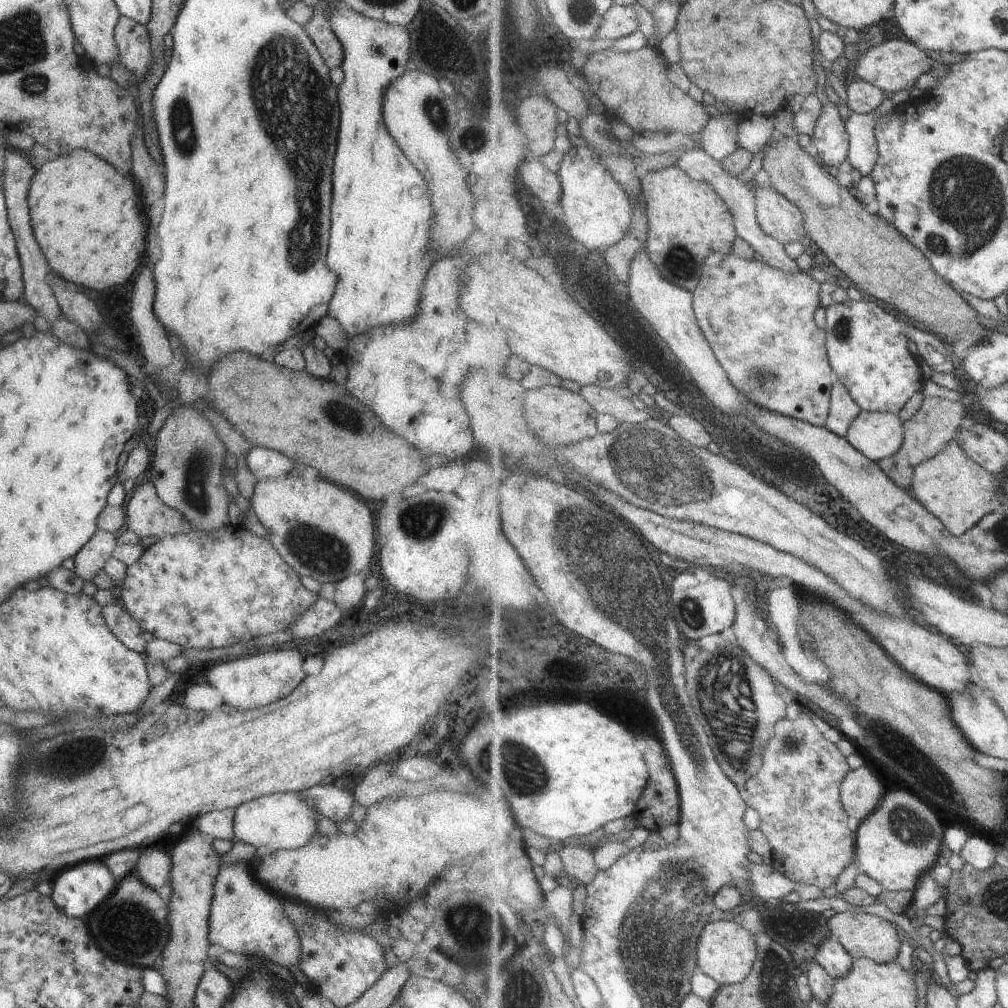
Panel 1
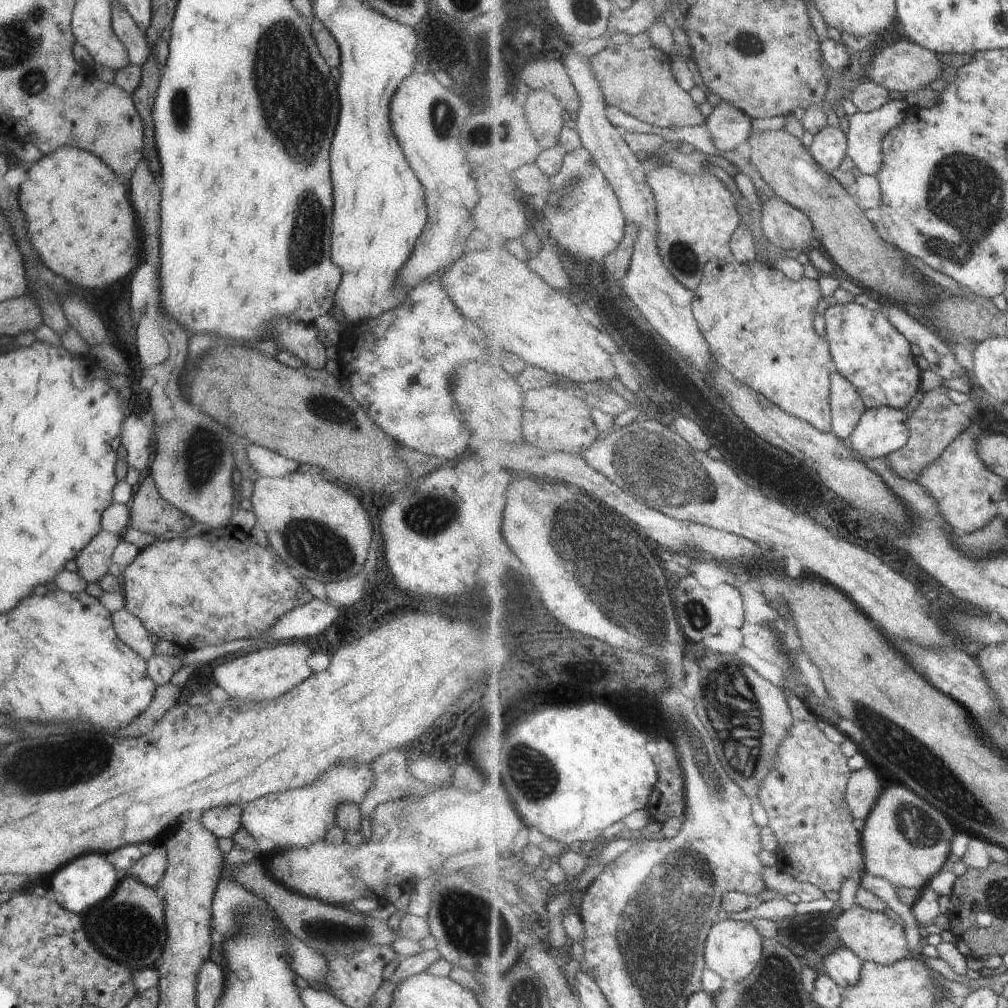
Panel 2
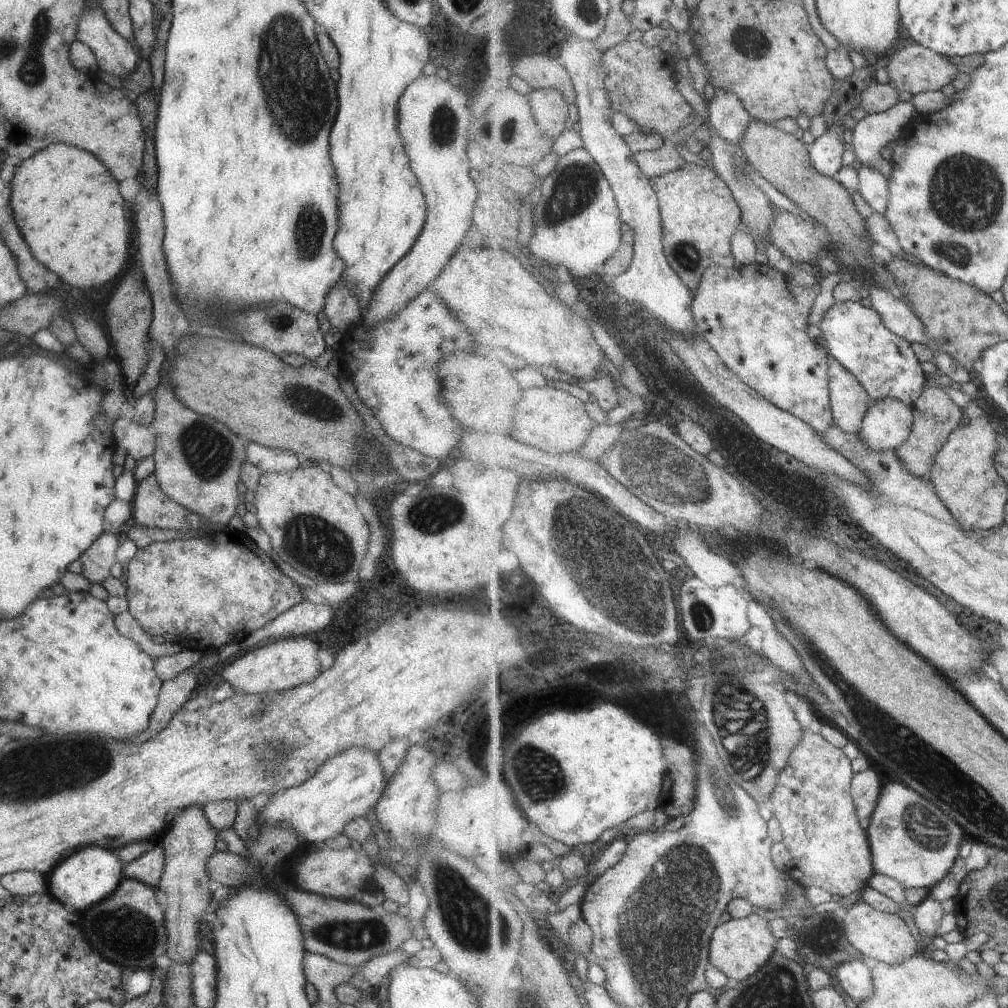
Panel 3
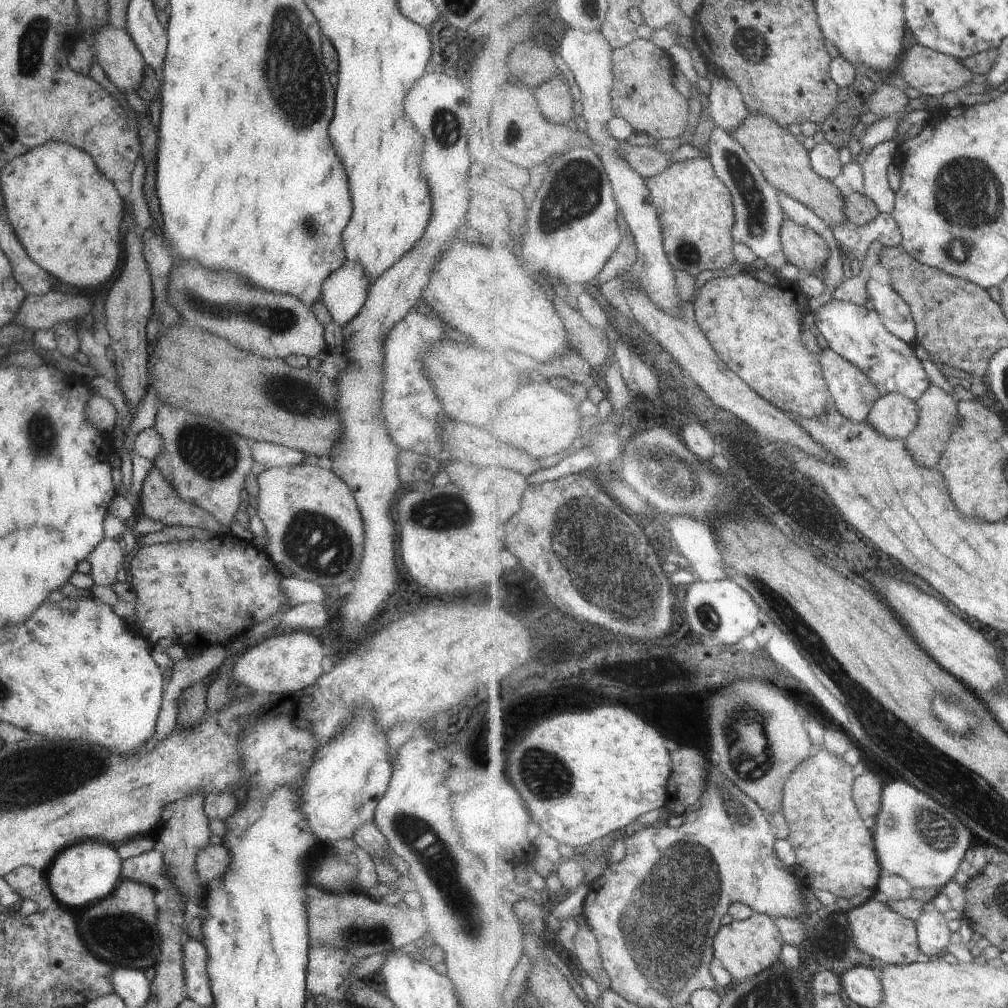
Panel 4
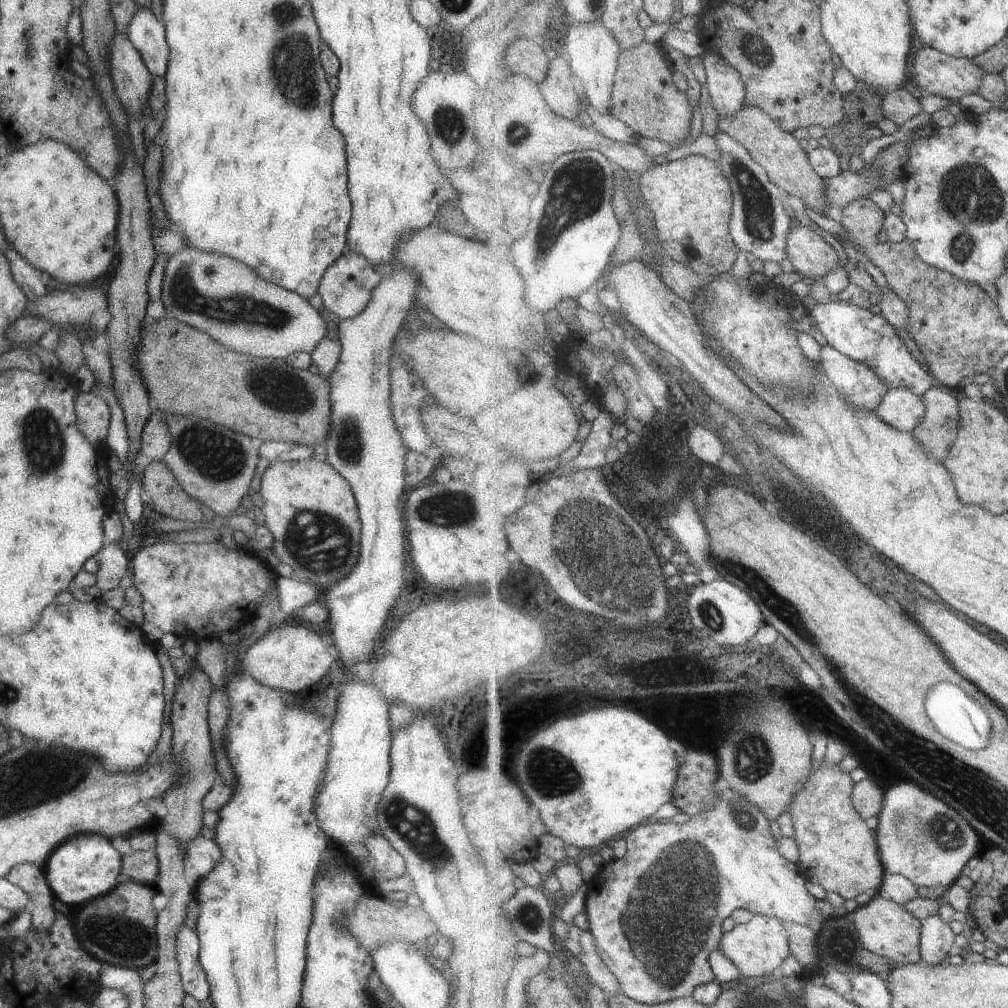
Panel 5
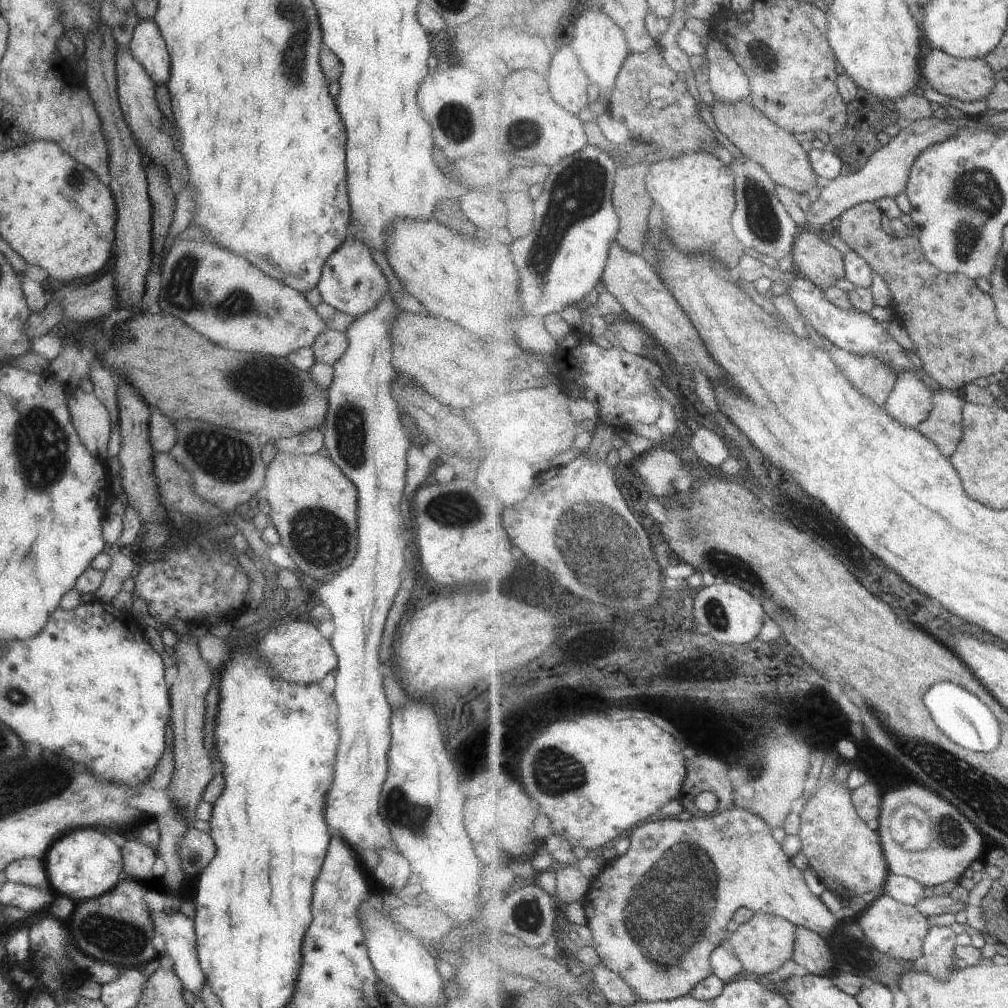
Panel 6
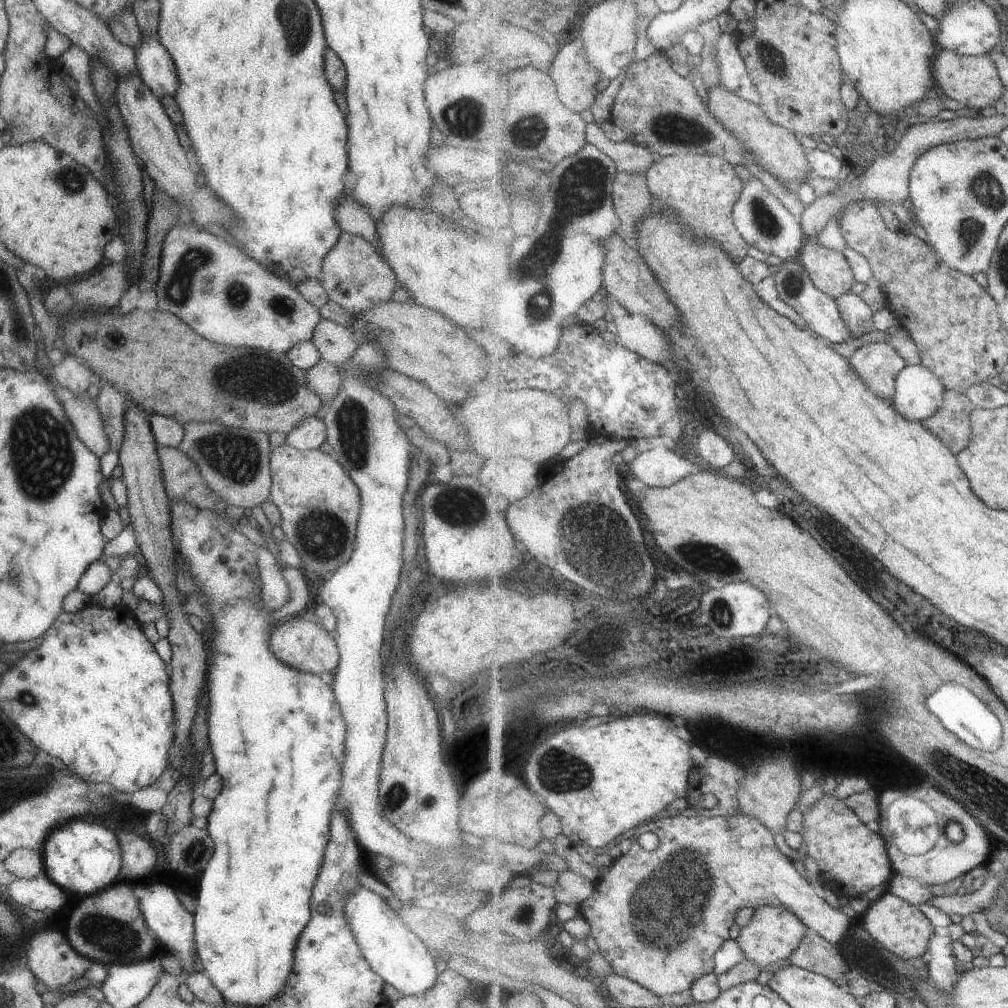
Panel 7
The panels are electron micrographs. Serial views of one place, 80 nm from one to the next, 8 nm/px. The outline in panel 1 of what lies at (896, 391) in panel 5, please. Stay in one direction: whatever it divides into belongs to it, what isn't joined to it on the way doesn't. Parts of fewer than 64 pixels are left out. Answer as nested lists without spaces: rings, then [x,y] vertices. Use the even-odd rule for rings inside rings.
[[[861,411],[850,424],[846,439],[869,460],[895,456],[904,443],[904,422],[893,412]]]

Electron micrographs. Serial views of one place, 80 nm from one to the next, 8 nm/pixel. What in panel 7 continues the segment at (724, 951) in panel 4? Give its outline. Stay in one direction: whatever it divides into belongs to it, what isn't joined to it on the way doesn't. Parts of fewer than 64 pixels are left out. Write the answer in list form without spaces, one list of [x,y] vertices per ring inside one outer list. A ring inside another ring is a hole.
[[[765,905],[757,908],[753,920],[746,927],[742,927],[738,941],[747,959],[752,960],[757,966],[785,965],[808,930],[808,926],[790,909]]]

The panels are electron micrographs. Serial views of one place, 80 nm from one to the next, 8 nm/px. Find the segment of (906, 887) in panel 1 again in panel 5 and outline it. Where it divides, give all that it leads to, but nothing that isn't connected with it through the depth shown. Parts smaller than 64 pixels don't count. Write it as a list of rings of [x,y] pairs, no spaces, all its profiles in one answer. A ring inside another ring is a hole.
[[[901,782],[885,794],[883,809],[878,817],[878,829],[875,831],[880,849],[881,862],[888,873],[905,876],[917,887],[950,886],[961,876],[967,862],[980,856],[981,838],[969,826],[969,822],[947,806],[943,800],[925,792],[913,782]],[[911,812],[919,818],[924,826],[924,837],[920,842],[907,844],[899,838],[897,822],[905,814]]]

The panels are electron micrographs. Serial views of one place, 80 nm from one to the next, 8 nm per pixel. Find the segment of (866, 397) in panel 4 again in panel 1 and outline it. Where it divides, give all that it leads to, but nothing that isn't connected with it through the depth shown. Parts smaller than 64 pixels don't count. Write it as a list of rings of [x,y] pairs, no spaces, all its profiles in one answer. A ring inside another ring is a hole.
[[[840,381],[834,384],[827,428],[846,437],[850,424],[861,414],[862,408],[853,400],[848,388]]]

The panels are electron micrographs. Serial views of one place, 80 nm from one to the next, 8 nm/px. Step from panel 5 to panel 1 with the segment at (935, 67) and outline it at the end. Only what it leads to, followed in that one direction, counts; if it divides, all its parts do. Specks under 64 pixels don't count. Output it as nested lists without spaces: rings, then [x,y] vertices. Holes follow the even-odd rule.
[[[892,39],[885,42],[874,41],[873,46],[865,54],[859,54],[855,62],[855,78],[861,78],[890,95],[905,89],[909,91],[912,86],[915,87],[918,80],[931,70],[935,61],[912,41]]]

